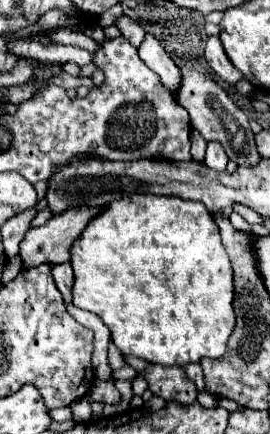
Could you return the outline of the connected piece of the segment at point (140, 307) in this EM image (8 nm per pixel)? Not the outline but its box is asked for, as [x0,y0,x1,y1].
[70,194,236,366]

